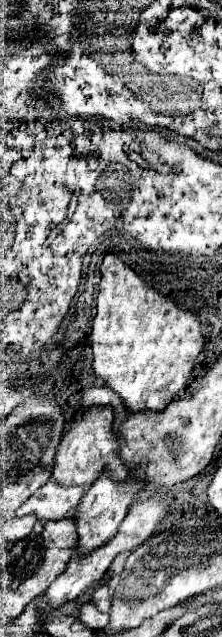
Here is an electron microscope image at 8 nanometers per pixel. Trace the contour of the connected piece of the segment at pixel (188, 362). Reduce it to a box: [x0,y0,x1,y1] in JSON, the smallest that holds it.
[91,254,203,412]

